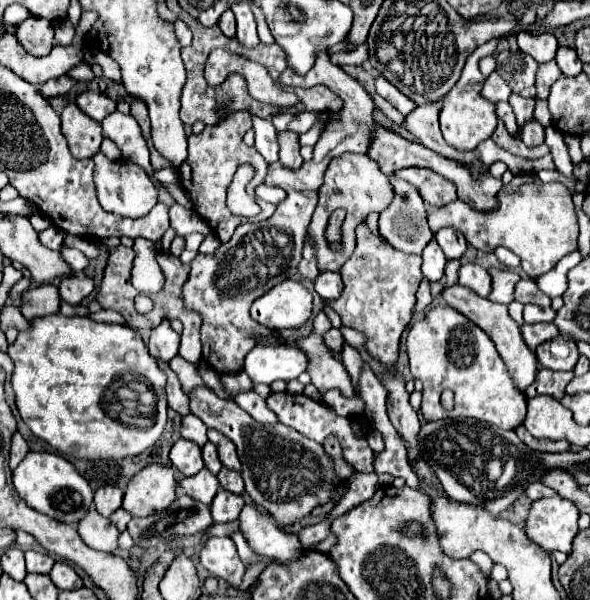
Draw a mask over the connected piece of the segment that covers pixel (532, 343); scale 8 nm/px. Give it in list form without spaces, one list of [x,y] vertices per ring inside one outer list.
[[[553,322],[551,324],[523,324],[521,326],[521,334],[523,334],[525,344],[531,350],[535,350],[539,344],[559,336],[559,330],[557,330],[557,326]]]

